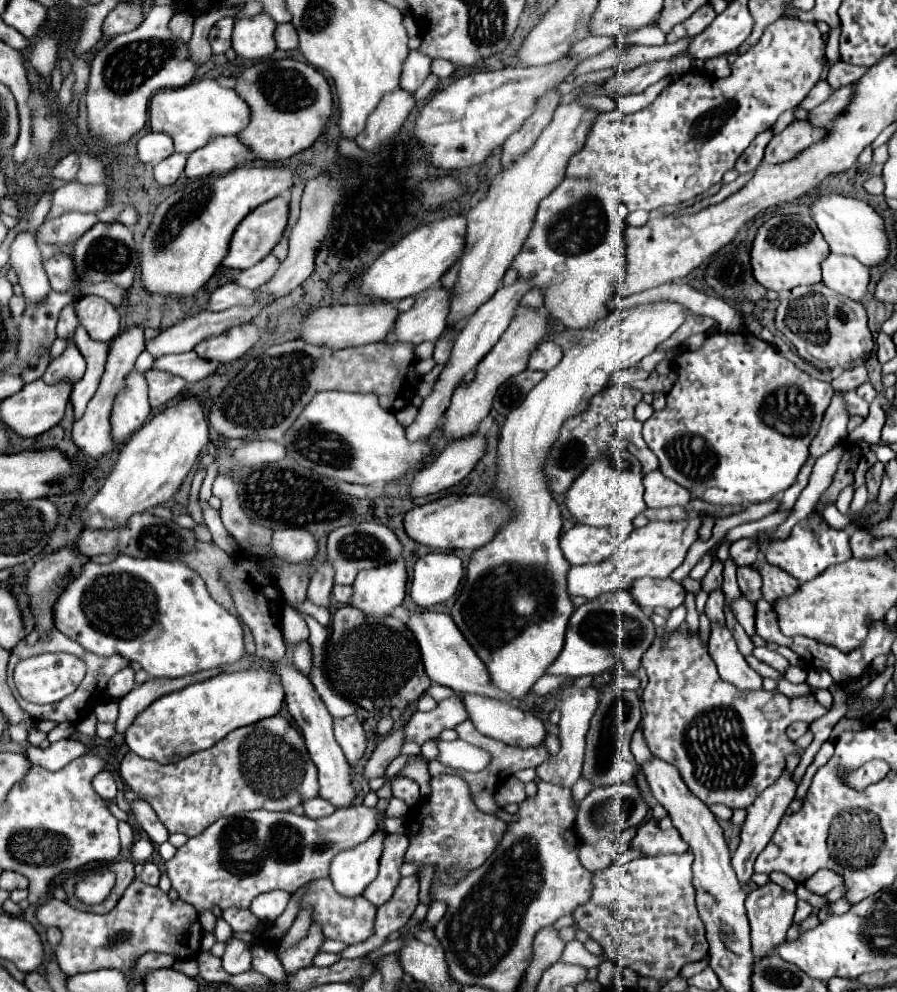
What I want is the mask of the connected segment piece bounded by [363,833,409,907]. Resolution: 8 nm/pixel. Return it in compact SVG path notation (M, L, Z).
M387 833L383 839L383 853L379 859L379 875L377 879L365 889L363 897L371 901L375 907L381 907L387 903L393 895L393 891L399 885L399 869L403 865L405 851L409 847L409 837L403 835L391 835Z

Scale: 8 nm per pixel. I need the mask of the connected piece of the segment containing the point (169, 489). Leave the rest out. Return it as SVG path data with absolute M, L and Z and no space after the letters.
M185 393L183 401L155 415L123 447L105 485L81 513L83 529L121 529L127 525L131 515L167 503L181 487L207 443L209 425L199 399Z

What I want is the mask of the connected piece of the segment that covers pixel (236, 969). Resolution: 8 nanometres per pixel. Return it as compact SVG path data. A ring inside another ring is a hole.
M231 939L227 943L225 955L223 955L223 969L229 975L239 975L243 971L251 969L251 951L249 945L245 945L239 939Z

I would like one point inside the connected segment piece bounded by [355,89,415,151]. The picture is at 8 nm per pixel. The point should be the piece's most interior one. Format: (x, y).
(382, 124)

